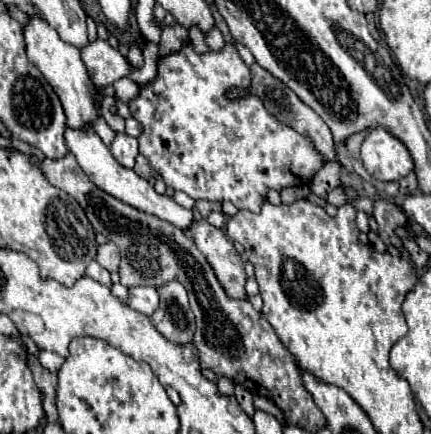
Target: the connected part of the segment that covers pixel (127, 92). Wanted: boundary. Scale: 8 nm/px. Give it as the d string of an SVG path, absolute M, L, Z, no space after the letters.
M119 79L113 83L113 89L115 89L115 95L121 99L121 101L129 101L137 95L139 87L137 83L133 83L131 79Z

